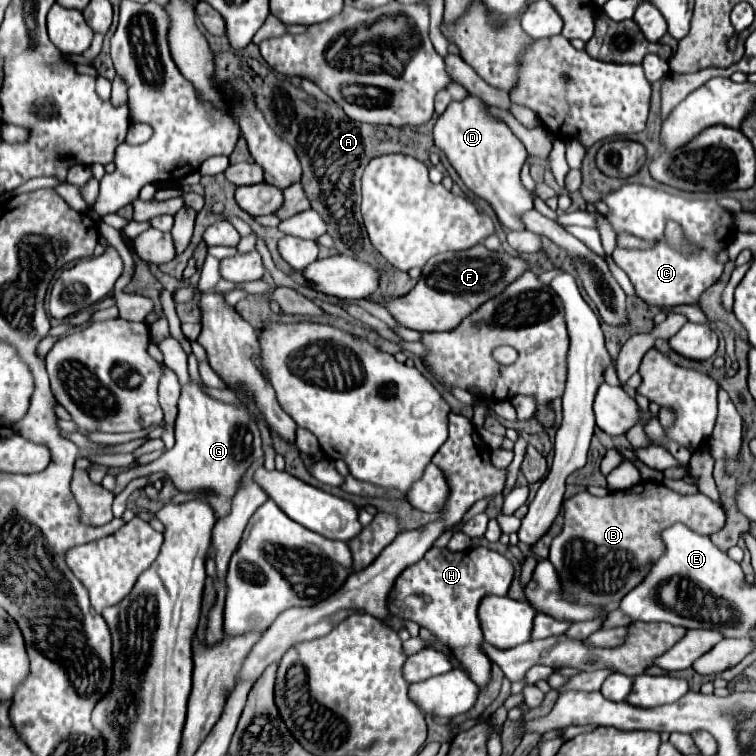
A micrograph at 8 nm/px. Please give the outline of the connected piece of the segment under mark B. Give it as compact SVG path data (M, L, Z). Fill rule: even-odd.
M645 480L637 486L621 492L609 492L603 498L597 498L589 492L579 492L573 498L567 500L567 510L563 518L561 532L553 538L549 546L549 560L553 562L563 598L567 602L575 602L581 606L601 606L605 610L613 610L619 606L619 600L643 580L647 574L647 568L663 554L663 542L659 540L659 532L675 522L687 524L691 530L699 534L711 536L713 532L721 530L725 524L725 514L721 504L713 502L709 496L697 492L697 494L679 494L669 490L663 484Z

